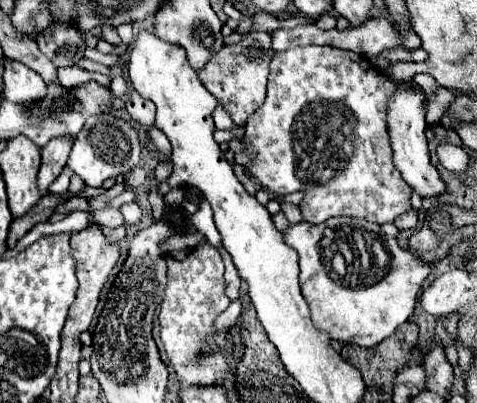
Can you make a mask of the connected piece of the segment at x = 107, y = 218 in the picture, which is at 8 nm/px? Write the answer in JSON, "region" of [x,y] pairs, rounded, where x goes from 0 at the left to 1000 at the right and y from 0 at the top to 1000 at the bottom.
{"region":[[[224,514],[224,519],[212,519],[199,529],[199,553],[216,558],[216,563],[249,563],[249,558],[258,558],[258,533],[249,519]]]}

